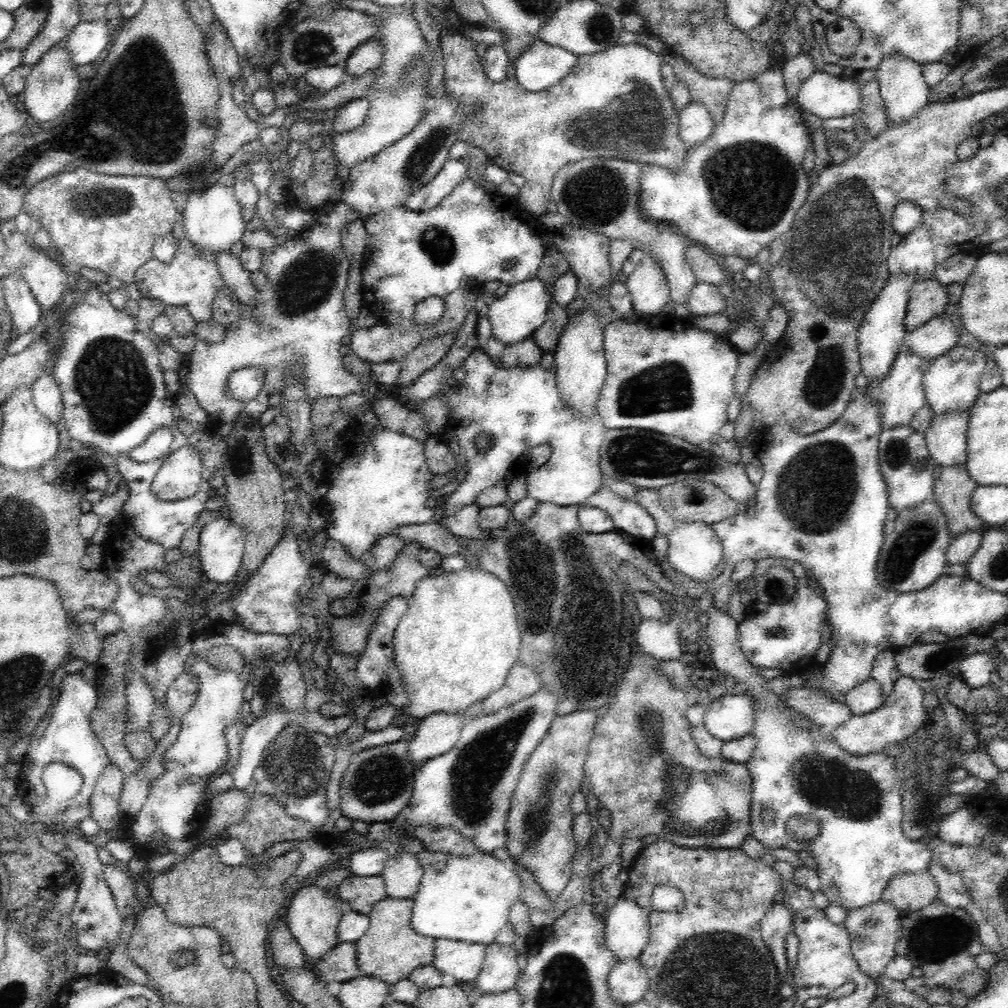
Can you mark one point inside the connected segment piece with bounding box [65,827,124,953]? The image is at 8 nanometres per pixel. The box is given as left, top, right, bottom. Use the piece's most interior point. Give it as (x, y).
(97, 923)

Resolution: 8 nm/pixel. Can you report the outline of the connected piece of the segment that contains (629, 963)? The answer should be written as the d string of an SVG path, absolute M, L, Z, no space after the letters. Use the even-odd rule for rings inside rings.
M639 958L618 961L608 975L611 997L617 1004L632 1004L646 994L648 980Z

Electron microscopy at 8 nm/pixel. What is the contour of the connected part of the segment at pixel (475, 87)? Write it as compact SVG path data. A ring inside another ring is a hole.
M445 25L443 31L439 35L440 38L440 50L445 64L444 73L444 88L448 96L456 98L459 104L460 115L462 115L462 124L457 132L457 140L466 142L470 148L477 146L484 150L487 156L487 162L500 165L500 168L507 170L508 172L516 172L525 178L525 182L521 190L520 201L522 208L529 214L539 216L542 213L546 213L546 204L550 198L550 190L554 176L559 168L562 168L564 164L576 162L583 158L622 158L622 160L632 160L632 162L638 162L638 164L657 164L661 167L670 168L672 170L679 171L685 167L687 154L690 151L688 145L682 141L678 132L678 112L675 112L674 105L672 105L672 99L670 99L670 92L666 90L666 85L662 81L661 66L663 64L660 58L660 52L658 50L652 50L652 48L644 48L644 46L638 43L629 43L625 45L614 44L602 52L595 52L590 55L577 55L578 60L576 66L572 69L570 74L564 76L559 83L553 84L550 88L540 92L530 92L520 86L515 75L510 71L508 76L500 82L494 82L490 80L483 69L483 63L476 54L477 48L476 42L471 38L465 37L460 32L455 35L447 34ZM470 104L477 104L480 110L480 116L477 116L475 112L471 112L468 109Z

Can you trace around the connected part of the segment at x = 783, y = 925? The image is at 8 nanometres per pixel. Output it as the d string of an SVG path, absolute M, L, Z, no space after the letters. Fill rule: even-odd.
M775 905L768 909L760 924L764 945L768 947L782 980L786 978L786 968L790 967L786 958L786 940L792 930L792 916L794 912L787 907Z

